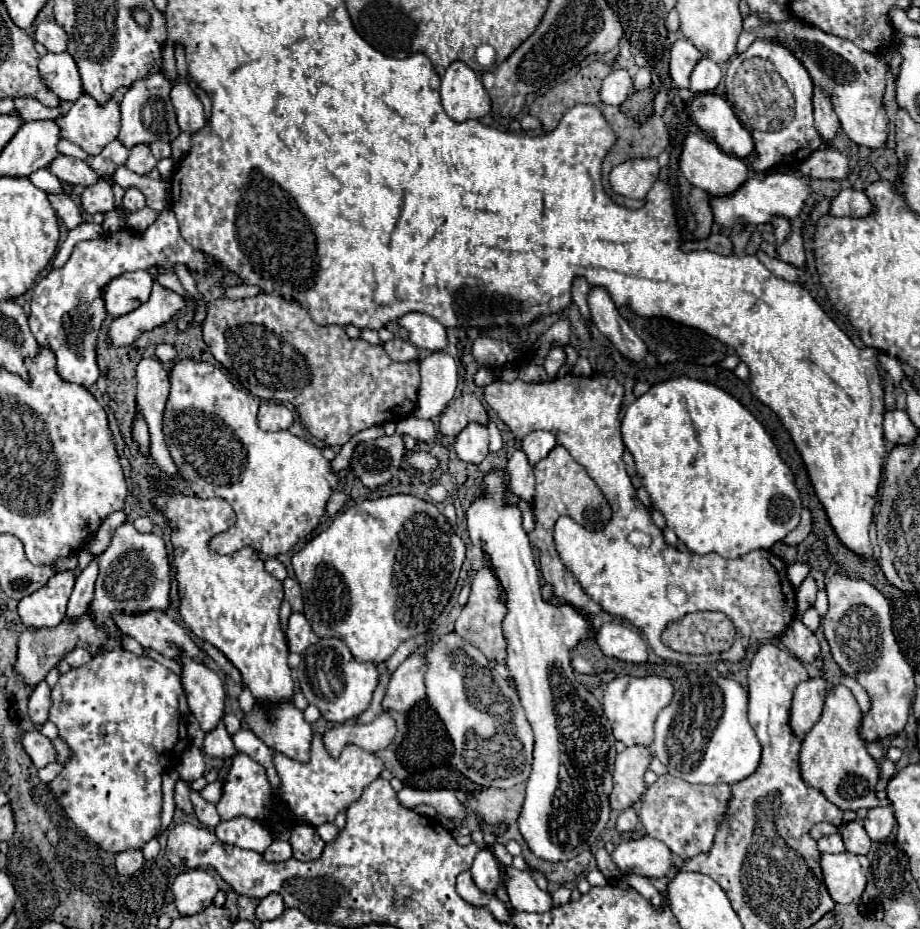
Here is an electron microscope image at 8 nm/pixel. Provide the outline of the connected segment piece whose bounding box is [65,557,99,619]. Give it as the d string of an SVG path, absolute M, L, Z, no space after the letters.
M97 557L81 571L81 575L75 581L75 589L71 593L69 605L67 605L67 615L65 619L79 619L85 609L89 607L91 599L93 599L93 589L95 589L95 579L99 575L99 565L97 565Z

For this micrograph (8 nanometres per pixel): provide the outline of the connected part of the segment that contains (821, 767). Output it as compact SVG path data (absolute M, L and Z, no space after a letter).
M843 703L843 709L823 709L821 719L813 725L813 729L803 737L799 765L801 765L801 777L809 787L815 787L821 791L831 803L835 803L839 809L871 809L877 807L877 795L875 785L879 777L877 763L867 753L867 743L859 733L863 715L857 703L851 703L847 709L847 703Z

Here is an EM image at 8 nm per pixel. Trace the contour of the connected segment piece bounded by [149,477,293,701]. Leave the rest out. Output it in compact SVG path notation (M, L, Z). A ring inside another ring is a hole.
M149 479L157 495L151 497L151 505L165 517L171 531L173 563L177 567L179 587L179 617L185 625L203 641L215 645L243 675L243 683L251 689L255 699L293 699L291 669L287 665L289 647L279 621L279 605L283 601L281 581L267 575L263 561L253 549L241 549L231 555L219 555L209 549L211 537L227 531L235 523L235 513L225 499L177 499L181 493L171 489L161 479Z

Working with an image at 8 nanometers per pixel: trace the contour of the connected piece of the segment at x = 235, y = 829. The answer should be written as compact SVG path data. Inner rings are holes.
M245 817L221 821L213 833L221 843L237 845L241 849L253 849L257 853L263 853L273 843L273 835L269 835L265 823L257 823Z

